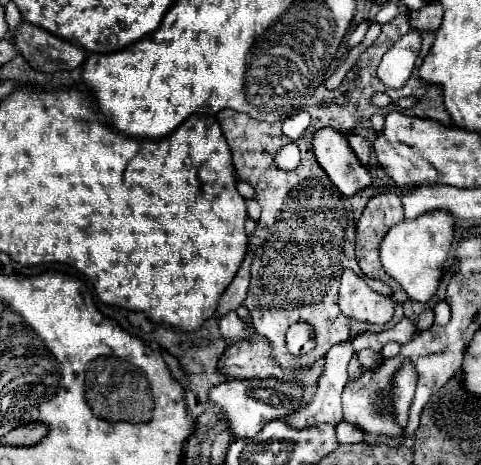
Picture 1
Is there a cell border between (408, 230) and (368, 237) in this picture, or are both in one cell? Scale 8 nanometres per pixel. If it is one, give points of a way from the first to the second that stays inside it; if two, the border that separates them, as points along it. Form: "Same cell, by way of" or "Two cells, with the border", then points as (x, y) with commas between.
Two cells, with the border (405, 219), (403, 222), (392, 226), (386, 232), (386, 235), (379, 241), (378, 252), (380, 262), (386, 274), (402, 287), (408, 298)

